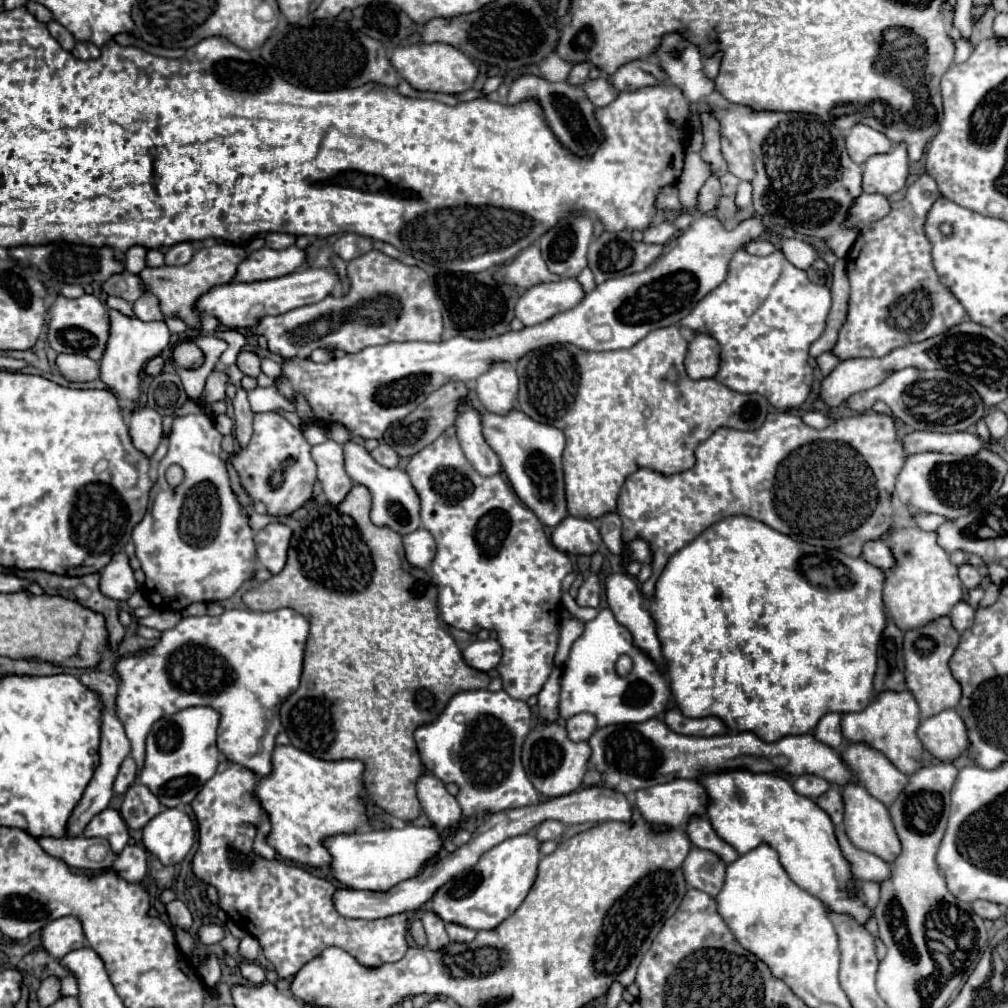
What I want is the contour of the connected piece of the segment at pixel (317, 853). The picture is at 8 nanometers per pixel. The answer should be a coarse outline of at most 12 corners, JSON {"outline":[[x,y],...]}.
{"outline":[[277,746],[255,796],[285,860],[369,826],[365,766]]}

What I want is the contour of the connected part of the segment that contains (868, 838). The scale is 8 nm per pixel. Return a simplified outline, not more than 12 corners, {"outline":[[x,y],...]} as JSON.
{"outline":[[861,784],[843,788],[843,824],[887,864],[901,854],[887,806]]}

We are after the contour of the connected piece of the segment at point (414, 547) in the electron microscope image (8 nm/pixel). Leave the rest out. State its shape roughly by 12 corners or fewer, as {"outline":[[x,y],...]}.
{"outline":[[427,530],[403,538],[407,562],[429,570],[437,546]]}

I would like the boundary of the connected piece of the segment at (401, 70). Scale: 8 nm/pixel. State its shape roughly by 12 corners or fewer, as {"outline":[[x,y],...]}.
{"outline":[[441,42],[399,46],[391,64],[421,92],[457,96],[473,62]]}

